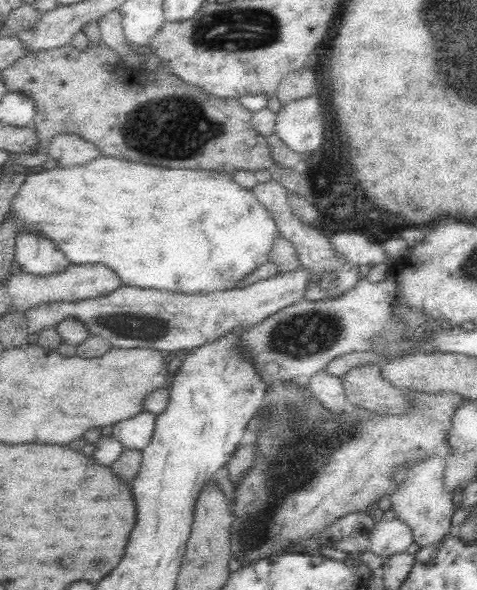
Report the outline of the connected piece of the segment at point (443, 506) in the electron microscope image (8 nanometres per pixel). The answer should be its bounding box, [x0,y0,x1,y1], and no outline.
[390,452,456,548]

